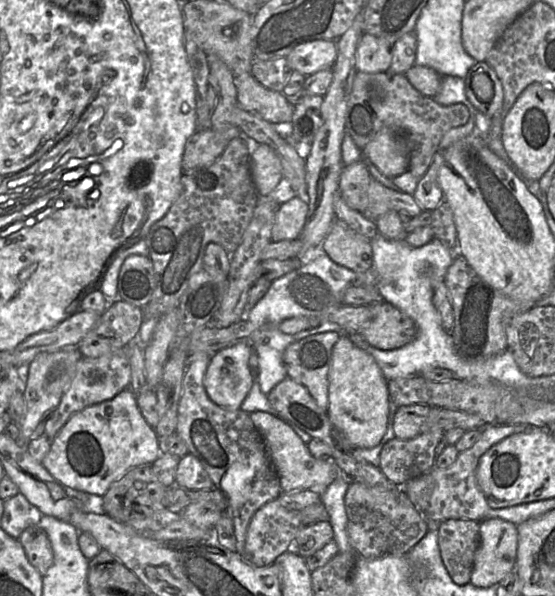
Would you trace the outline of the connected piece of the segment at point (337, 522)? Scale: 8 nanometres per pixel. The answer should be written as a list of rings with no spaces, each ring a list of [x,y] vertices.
[[[348,476],[336,479],[321,495],[330,521],[334,540],[338,545],[339,552],[354,552],[347,533],[348,518],[345,508],[345,494],[352,479]]]

